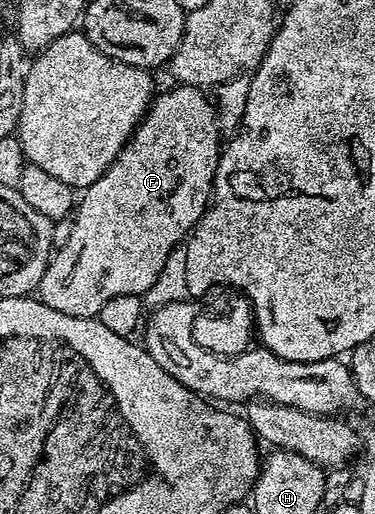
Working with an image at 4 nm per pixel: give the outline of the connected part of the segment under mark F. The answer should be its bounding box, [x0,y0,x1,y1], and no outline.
[38,83,222,318]

